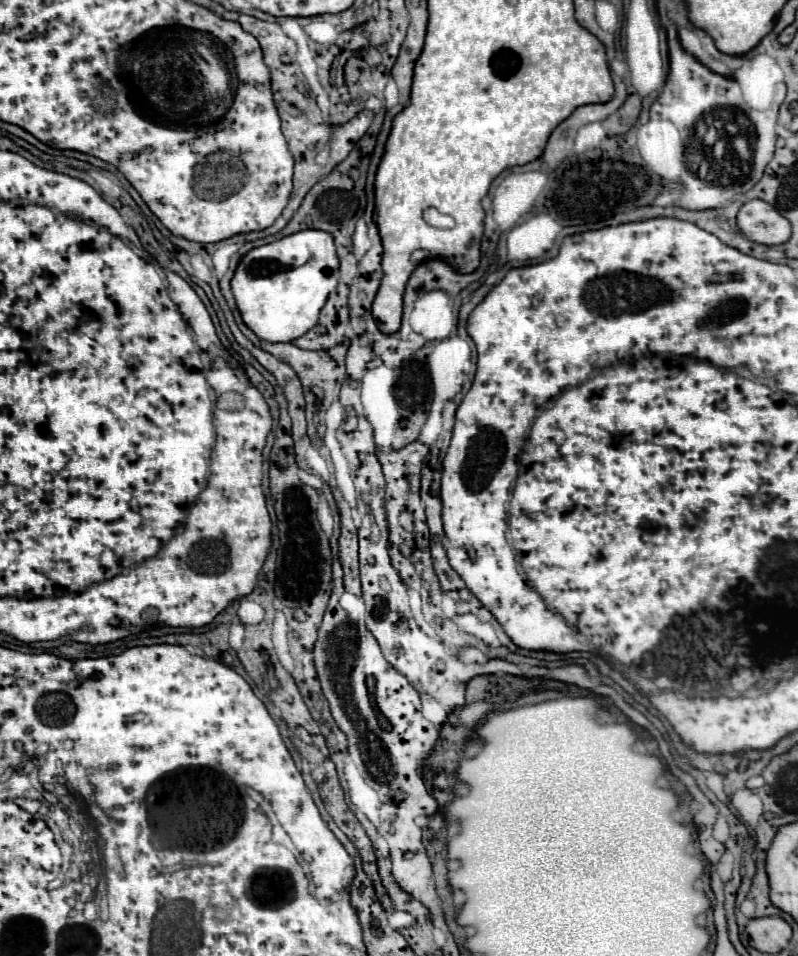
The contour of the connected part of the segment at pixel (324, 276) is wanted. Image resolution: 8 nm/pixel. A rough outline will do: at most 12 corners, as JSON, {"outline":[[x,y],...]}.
{"outline":[[302,230],[232,278],[244,324],[292,342],[338,284],[334,240]]}

